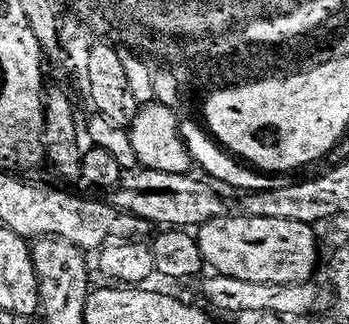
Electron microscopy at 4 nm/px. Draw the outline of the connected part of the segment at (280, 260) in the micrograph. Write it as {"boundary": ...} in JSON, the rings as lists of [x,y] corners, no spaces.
{"boundary":[[[226,214],[220,218],[214,218],[207,223],[200,225],[196,229],[195,235],[197,238],[197,245],[201,251],[202,261],[206,265],[209,264],[214,273],[220,274],[222,276],[230,276],[231,278],[239,278],[240,280],[246,280],[247,282],[255,282],[256,284],[275,284],[278,286],[297,286],[302,282],[308,281],[309,276],[313,272],[313,267],[317,264],[317,240],[313,237],[314,229],[310,225],[304,224],[303,222],[291,222],[287,218],[255,218],[254,216],[246,216],[244,214],[236,214],[237,216],[232,216],[232,214]]]}

